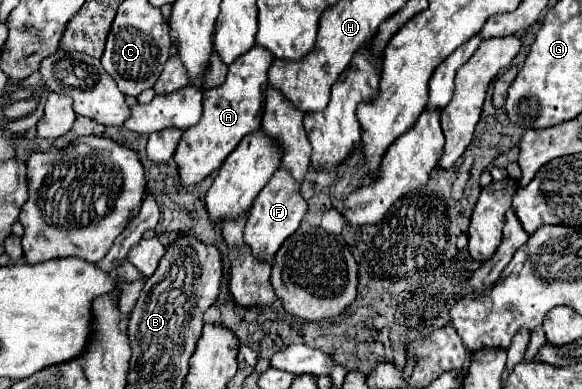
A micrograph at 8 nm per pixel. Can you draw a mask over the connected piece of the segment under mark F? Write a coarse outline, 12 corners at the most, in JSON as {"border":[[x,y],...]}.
{"border":[[277,169],[245,223],[253,257],[271,263],[307,203]]}

